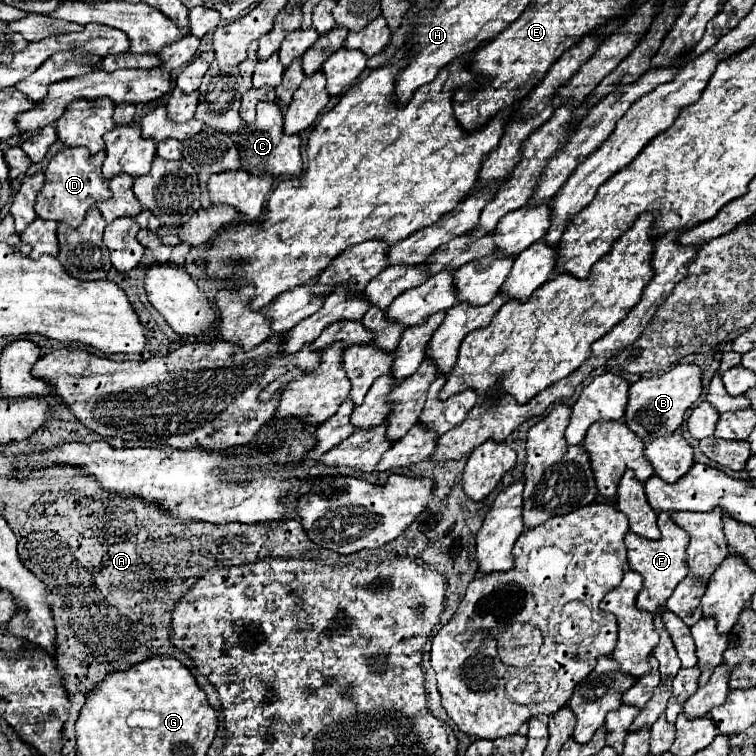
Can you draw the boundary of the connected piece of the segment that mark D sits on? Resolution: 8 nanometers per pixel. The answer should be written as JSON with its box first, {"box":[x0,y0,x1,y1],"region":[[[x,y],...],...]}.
{"box":[35,148,101,228],"region":[[[63,148],[61,152],[57,152],[45,170],[45,184],[37,194],[35,202],[37,216],[43,220],[65,222],[77,228],[83,222],[89,206],[93,206],[99,200],[95,178],[101,176],[97,176],[99,174],[97,170],[99,166],[95,162],[95,156],[91,156],[87,148]]]}

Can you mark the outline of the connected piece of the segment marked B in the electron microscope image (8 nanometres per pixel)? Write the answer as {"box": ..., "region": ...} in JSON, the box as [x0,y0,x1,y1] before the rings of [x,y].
{"box":[625,364,701,440],"region":[[[677,364],[669,372],[653,378],[641,378],[629,388],[629,404],[625,412],[625,424],[643,440],[655,440],[657,436],[673,434],[685,418],[685,412],[701,396],[701,368],[697,364]]]}

